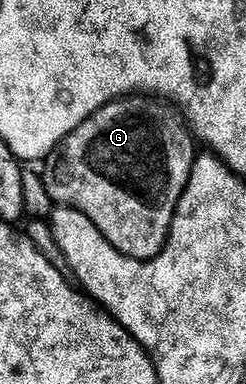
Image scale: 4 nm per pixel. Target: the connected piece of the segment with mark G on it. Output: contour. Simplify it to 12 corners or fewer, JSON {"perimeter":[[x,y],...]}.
{"perimeter":[[119,98],[50,159],[52,203],[126,258],[167,246],[197,139]]}

